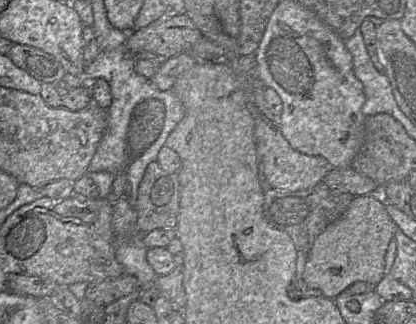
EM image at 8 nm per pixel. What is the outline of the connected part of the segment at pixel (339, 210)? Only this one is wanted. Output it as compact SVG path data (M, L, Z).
M319 182L314 187L302 191L285 192L270 189L264 192L263 216L265 220L272 227L287 233L294 243L297 253L294 287L304 297L323 296L320 290L306 287L303 282L304 268L315 239L328 225L344 214L353 198L348 193L330 190L323 182Z

